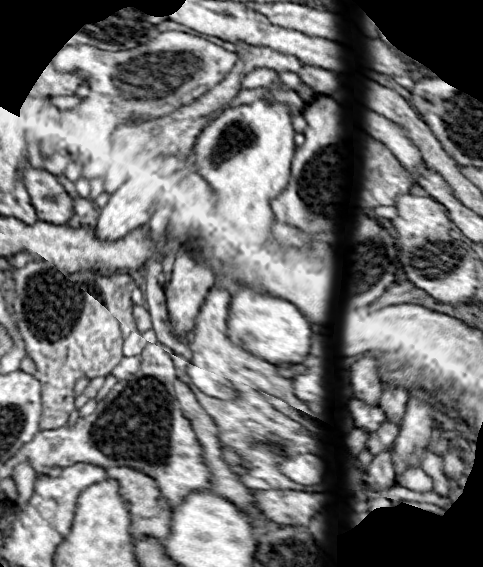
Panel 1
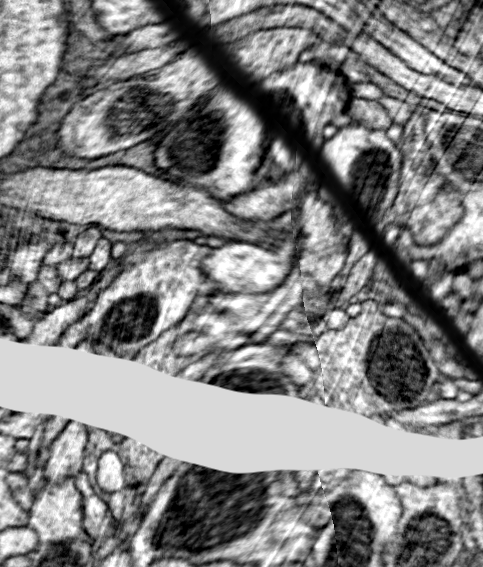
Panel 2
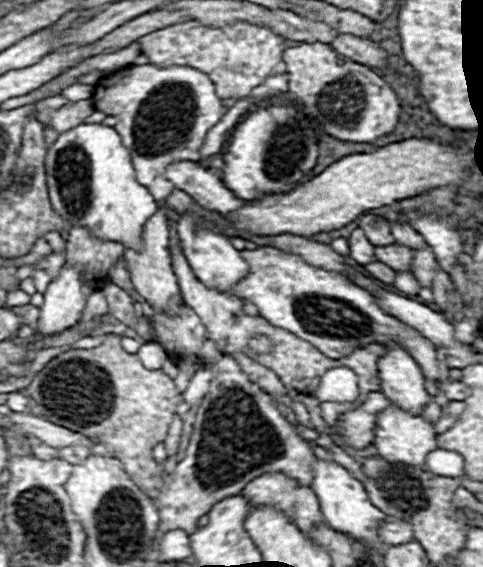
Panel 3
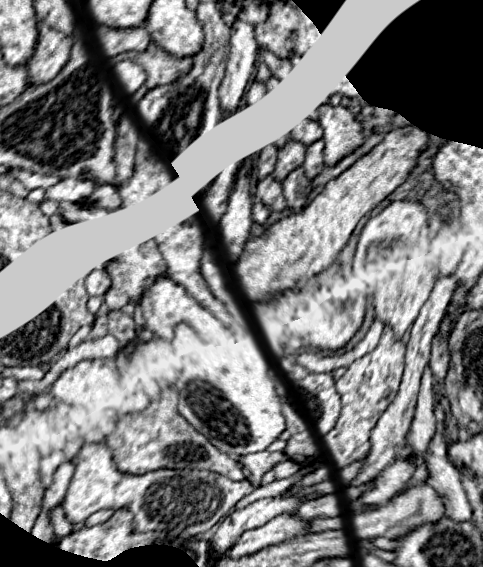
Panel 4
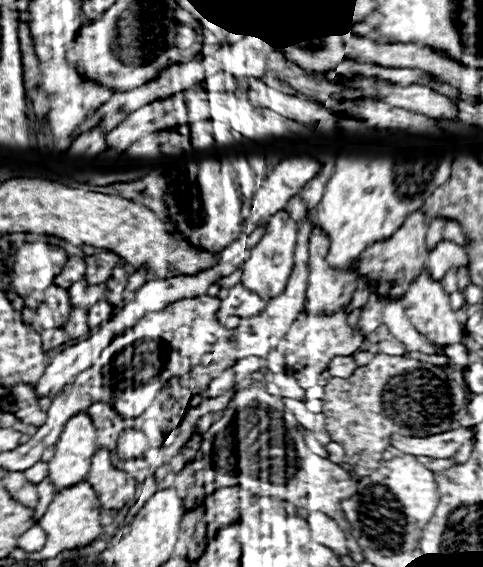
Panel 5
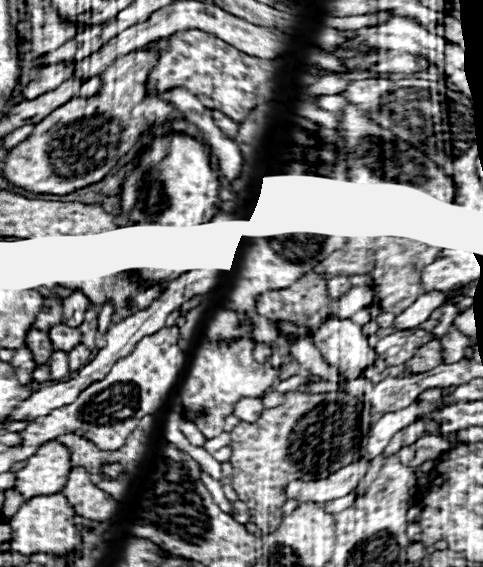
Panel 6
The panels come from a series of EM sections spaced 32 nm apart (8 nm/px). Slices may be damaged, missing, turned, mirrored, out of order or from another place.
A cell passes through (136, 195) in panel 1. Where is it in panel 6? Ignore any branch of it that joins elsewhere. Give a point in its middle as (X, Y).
(339, 341)

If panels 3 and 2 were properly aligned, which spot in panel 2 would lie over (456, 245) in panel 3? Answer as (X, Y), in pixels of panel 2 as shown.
(14, 261)

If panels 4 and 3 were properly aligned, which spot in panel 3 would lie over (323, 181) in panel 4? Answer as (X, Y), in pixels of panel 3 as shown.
(392, 210)

